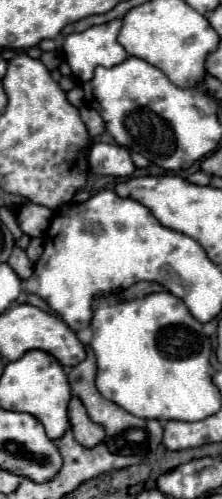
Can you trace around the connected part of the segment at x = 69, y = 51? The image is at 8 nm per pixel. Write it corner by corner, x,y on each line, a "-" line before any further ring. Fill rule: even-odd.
113,19
105,25
95,25
83,33
71,33
63,39
63,53
77,83
89,81
95,67
113,67
129,57
117,41
119,29
121,19

